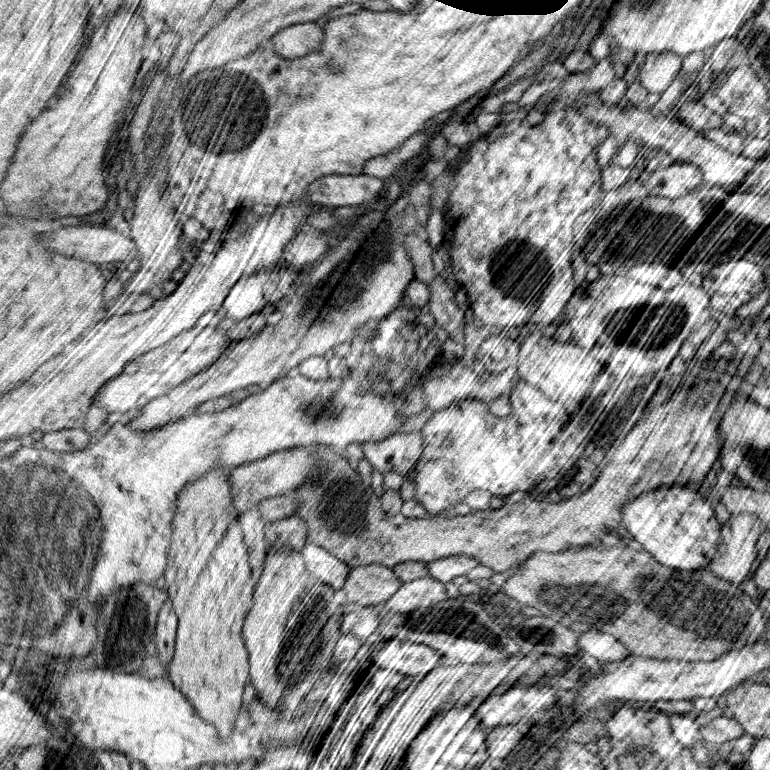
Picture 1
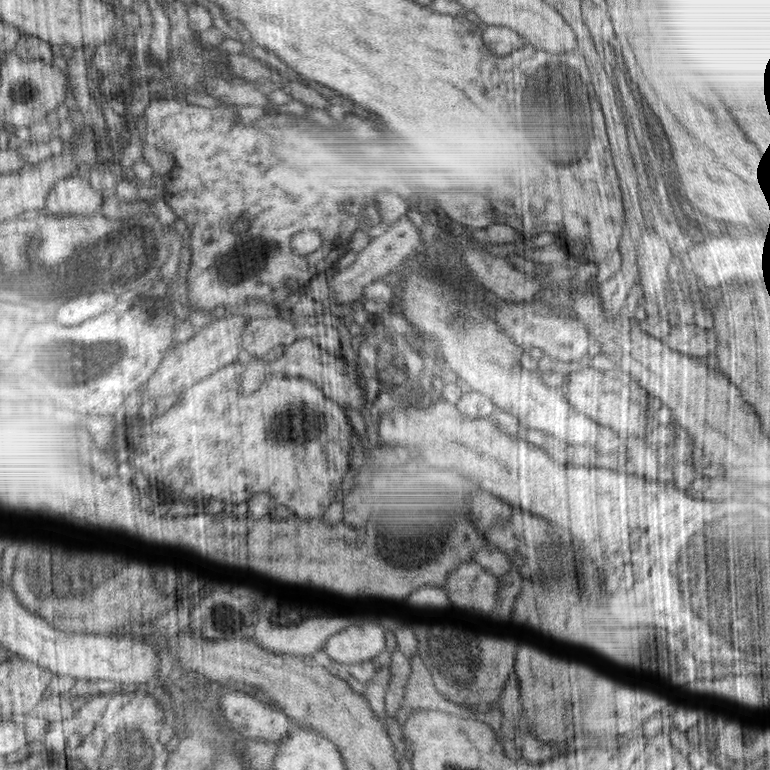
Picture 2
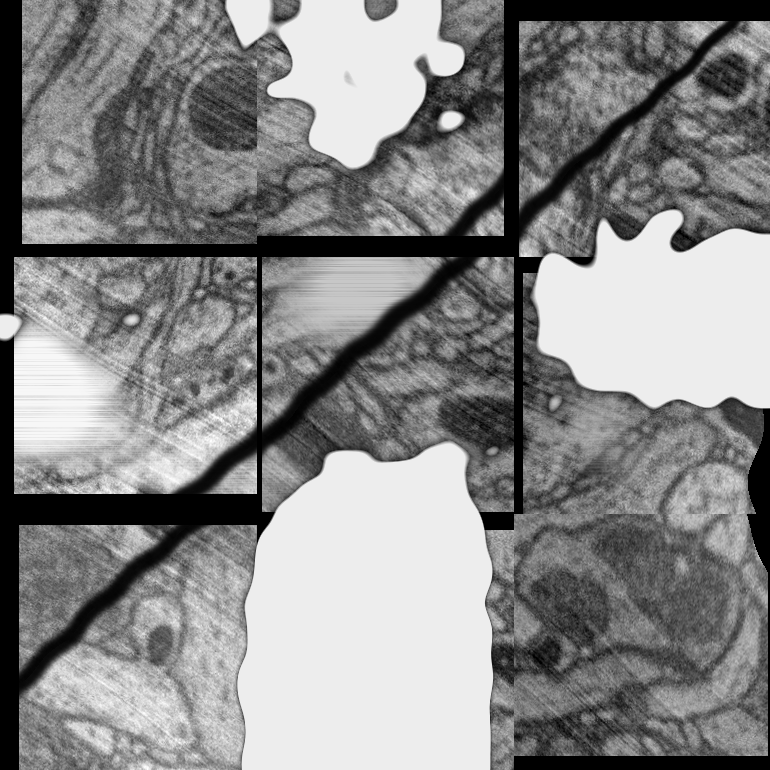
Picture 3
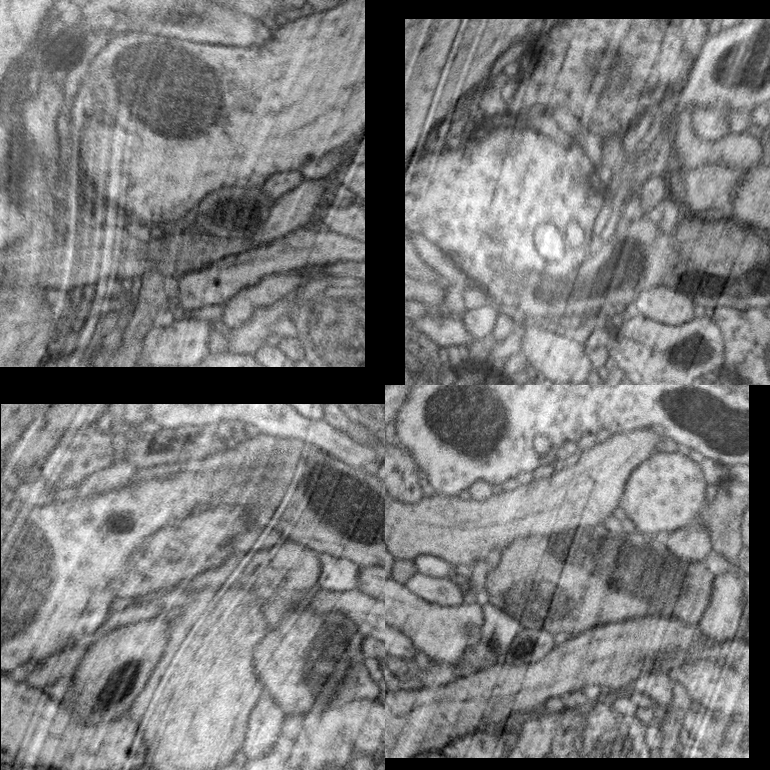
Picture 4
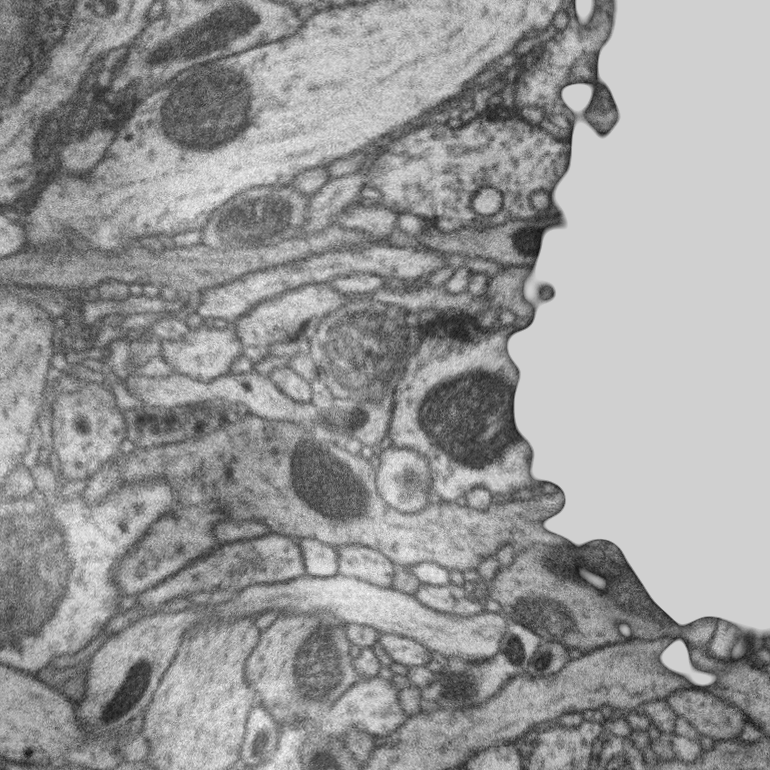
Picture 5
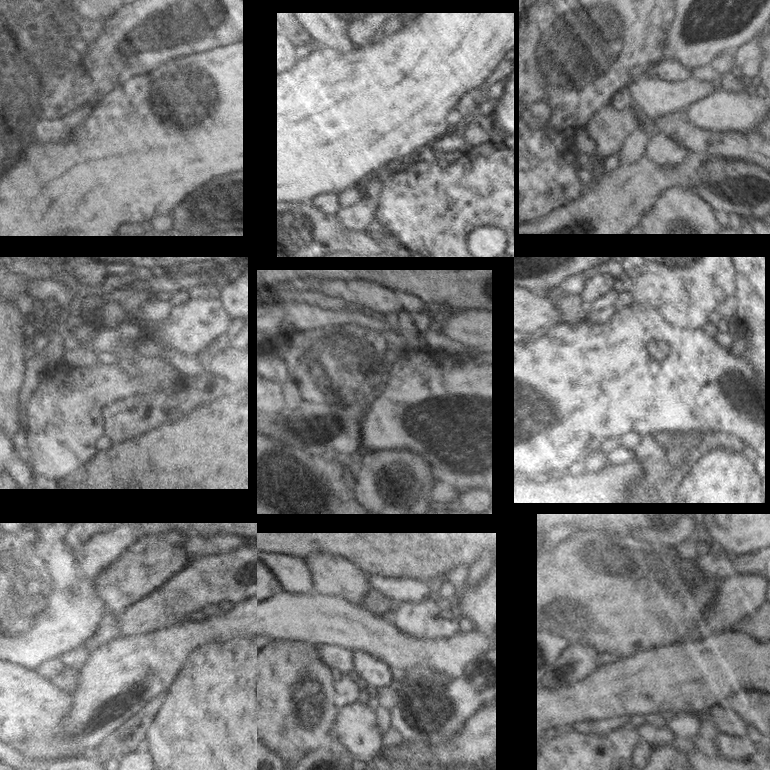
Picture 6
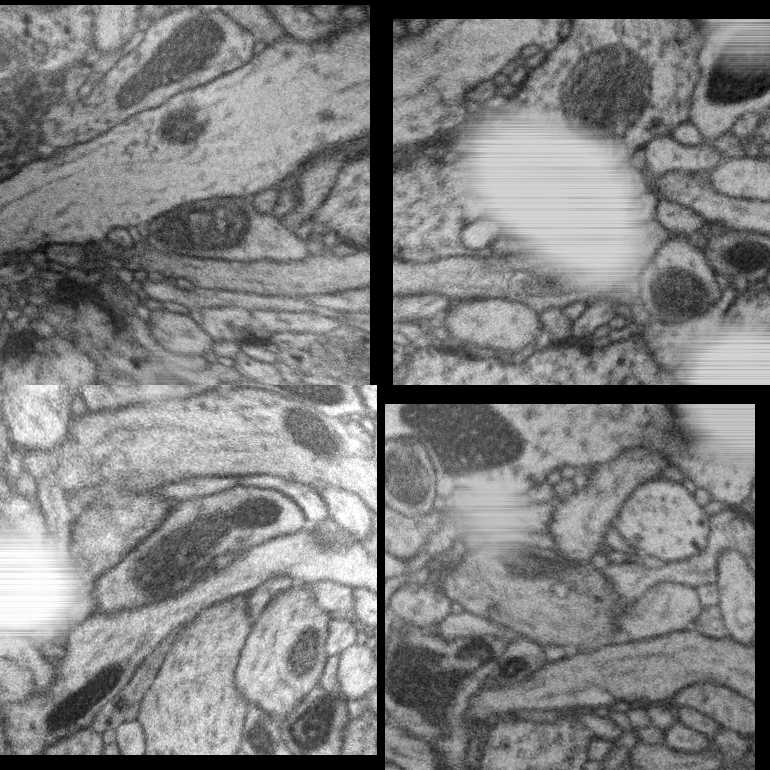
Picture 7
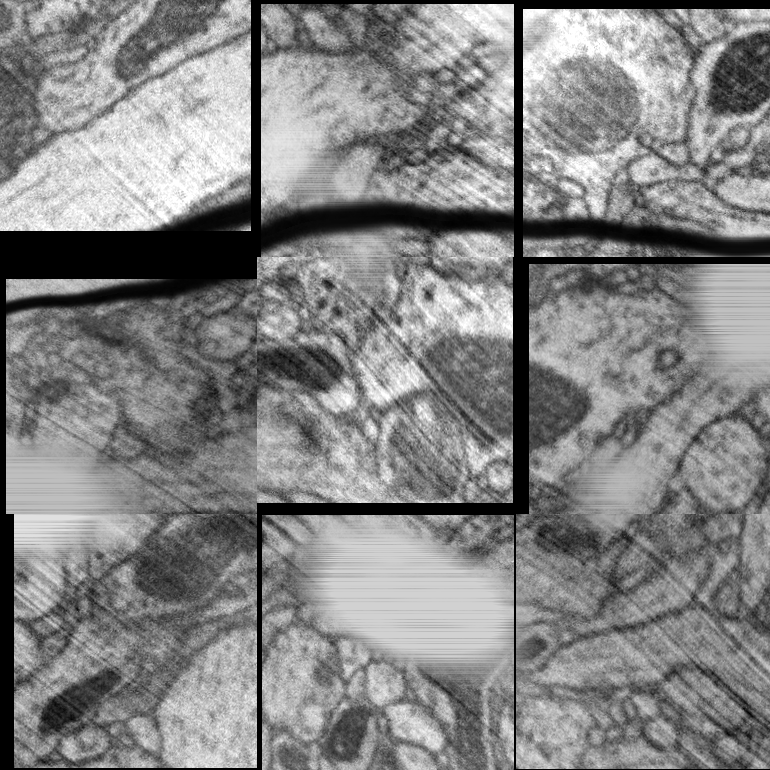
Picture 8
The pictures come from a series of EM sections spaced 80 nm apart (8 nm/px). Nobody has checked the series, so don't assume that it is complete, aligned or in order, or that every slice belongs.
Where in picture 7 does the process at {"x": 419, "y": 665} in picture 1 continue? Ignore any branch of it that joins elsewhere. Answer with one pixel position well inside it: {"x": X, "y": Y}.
{"x": 371, "y": 609}

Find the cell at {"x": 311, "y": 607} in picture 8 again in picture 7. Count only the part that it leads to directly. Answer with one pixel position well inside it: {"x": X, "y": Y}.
{"x": 333, "y": 597}

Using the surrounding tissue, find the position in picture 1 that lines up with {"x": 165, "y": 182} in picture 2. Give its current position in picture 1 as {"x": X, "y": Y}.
{"x": 600, "y": 177}

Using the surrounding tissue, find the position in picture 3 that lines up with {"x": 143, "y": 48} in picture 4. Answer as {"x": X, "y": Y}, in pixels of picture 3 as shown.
{"x": 213, "y": 79}

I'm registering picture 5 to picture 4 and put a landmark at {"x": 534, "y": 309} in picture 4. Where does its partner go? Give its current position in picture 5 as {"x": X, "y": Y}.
{"x": 521, "y": 256}

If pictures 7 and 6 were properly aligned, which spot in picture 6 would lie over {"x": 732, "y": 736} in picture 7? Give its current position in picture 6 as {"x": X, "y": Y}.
{"x": 767, "y": 744}

